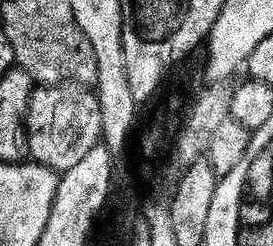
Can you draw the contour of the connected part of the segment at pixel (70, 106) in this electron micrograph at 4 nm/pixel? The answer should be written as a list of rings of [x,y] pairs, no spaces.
[[[64,84],[36,89],[31,97],[27,117],[31,158],[40,166],[56,172],[77,168],[89,152],[100,149],[103,141],[103,121],[98,93],[94,89]]]

